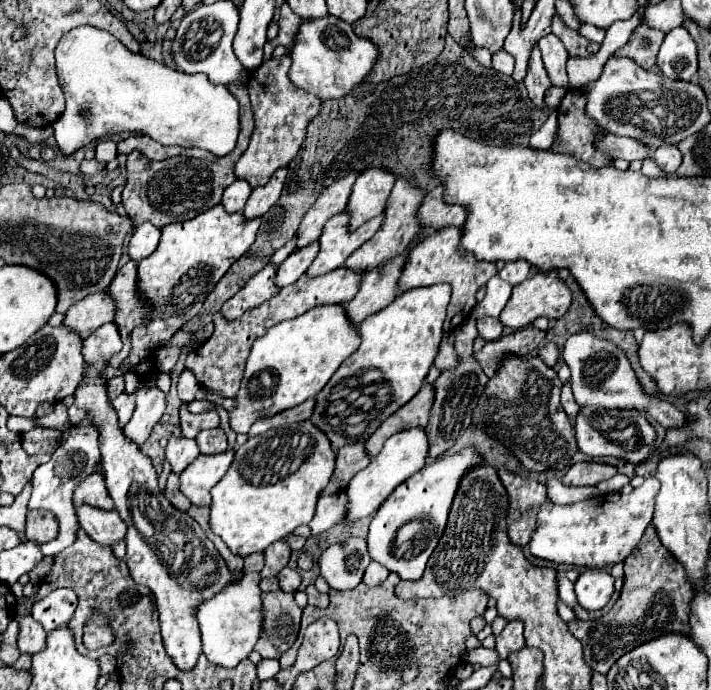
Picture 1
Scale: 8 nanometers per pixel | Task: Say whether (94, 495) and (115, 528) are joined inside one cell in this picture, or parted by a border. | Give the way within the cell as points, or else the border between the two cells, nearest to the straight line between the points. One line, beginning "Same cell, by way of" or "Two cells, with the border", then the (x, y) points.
Two cells, with the border (76, 506), (88, 503), (89, 505), (106, 510), (111, 510), (114, 508)

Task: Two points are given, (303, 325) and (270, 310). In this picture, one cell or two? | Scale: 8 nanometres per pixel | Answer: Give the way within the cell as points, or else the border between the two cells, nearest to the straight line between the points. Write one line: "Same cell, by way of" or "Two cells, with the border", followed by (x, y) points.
Two cells, with the border (247, 360), (253, 343), (259, 337), (265, 335), (273, 325), (278, 325), (281, 321), (294, 319), (306, 313), (309, 309), (321, 305), (345, 305)

